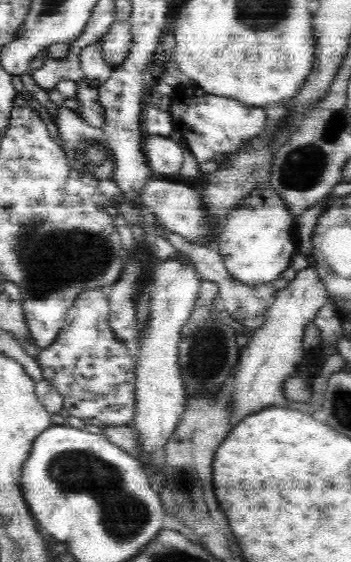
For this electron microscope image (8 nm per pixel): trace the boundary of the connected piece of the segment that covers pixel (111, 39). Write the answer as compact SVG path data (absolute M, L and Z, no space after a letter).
M129 19L118 20L112 23L109 32L103 36L102 42L102 56L110 65L118 64L128 56L130 52L130 45L133 39L130 33L131 24Z

